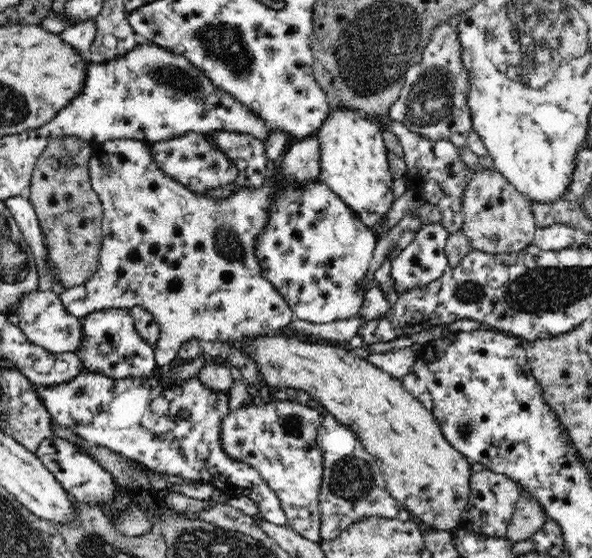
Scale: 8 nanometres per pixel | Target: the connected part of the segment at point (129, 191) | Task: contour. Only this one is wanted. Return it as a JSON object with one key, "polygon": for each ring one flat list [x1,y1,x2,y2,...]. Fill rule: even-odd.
{"polygon":[[314,135,310,138,302,139,302,142,290,144,290,148,288,148,288,151,284,154,284,159,277,169,276,173,278,173,279,177,275,181,266,178,262,186,242,187,236,194,230,194,230,196,224,198,224,200,214,200,214,198,210,198,207,194,194,192,190,190,189,187,182,185,181,182,176,181,176,179,172,179,170,175,166,175,166,173,162,171,162,168,158,166,158,162,154,161,152,149,150,149,149,144,142,141,124,138,124,140,93,144,92,156,90,156,88,162,90,184,92,184,93,190,97,192,103,207,103,220,101,224,103,239,95,273,91,275,86,282,58,292,60,300,63,302,68,314,78,318,84,318,88,314,98,312,98,310,114,308,131,310,134,306,141,306,143,310,147,310,147,312,154,317,159,327,160,340,158,340,154,346,154,356,156,364,158,364,160,369,166,368,172,360,176,360,182,343,186,342,188,339,198,339,198,342,226,341,229,343,242,341,244,338,245,340,250,340,250,338,274,334,276,331,286,328,290,322,295,320,294,311,290,308,286,297,280,294,280,291,274,287,270,278,266,278,266,276,262,274,262,267,261,264,259,264,257,254,257,245,258,236,266,230,270,222,270,210,275,206,275,201,279,198,280,186,282,186,282,184,285,184,285,186,291,184,291,186,295,186,295,188,302,188,302,186,306,186,308,182,318,182,320,176,319,145]]}

